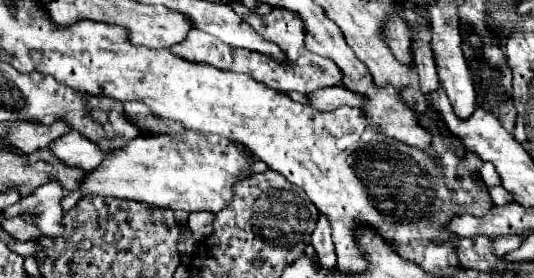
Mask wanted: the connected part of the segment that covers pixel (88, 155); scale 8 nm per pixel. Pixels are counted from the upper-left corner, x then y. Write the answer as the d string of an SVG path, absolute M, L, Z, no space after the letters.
M77 130L67 132L59 140L55 140L49 150L67 166L77 166L83 170L93 170L99 168L103 158L111 156L115 150L113 148L103 148L95 142L91 142L87 136L83 136Z

